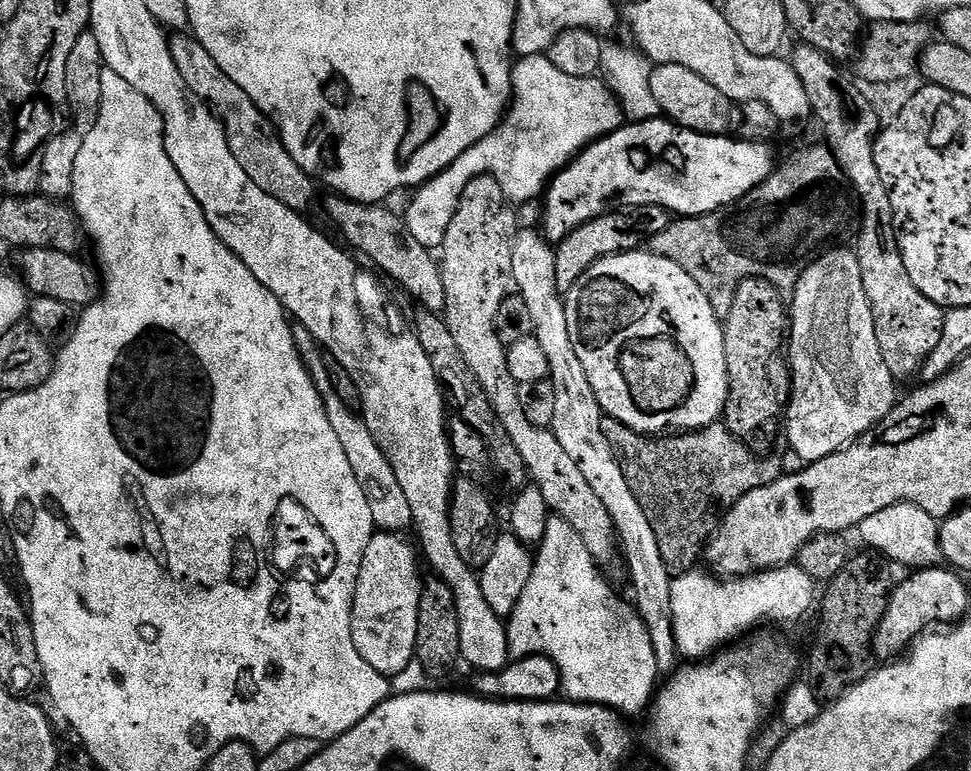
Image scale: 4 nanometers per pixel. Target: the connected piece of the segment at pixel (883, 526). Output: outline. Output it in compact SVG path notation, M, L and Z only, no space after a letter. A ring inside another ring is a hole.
M912 503L886 507L866 518L858 529L866 545L887 561L894 561L910 570L937 567L943 563L939 521Z

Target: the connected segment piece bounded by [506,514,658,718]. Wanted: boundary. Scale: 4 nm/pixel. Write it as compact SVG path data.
M549 515L538 551L530 582L526 582L518 606L506 620L509 653L516 658L545 656L553 660L560 671L563 695L569 701L601 704L628 718L638 715L653 703L658 691L654 646L650 646L642 618L631 603L623 604L616 597L600 573L601 565L566 518Z

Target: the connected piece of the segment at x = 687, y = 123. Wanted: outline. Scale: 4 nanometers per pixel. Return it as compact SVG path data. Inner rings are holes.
M655 65L650 74L650 90L661 113L681 128L689 128L692 132L701 132L707 136L722 136L729 131L731 124L733 127L733 101L727 100L717 88L710 86L706 78L694 74L694 70L686 70L686 66Z

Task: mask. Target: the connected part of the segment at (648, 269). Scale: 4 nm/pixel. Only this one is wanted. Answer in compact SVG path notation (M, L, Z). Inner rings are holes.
M650 250L604 258L578 278L563 302L574 354L578 354L590 386L594 386L605 417L653 438L698 432L723 417L728 397L724 325L710 306L710 298L702 294L702 286L678 262L655 256Z

